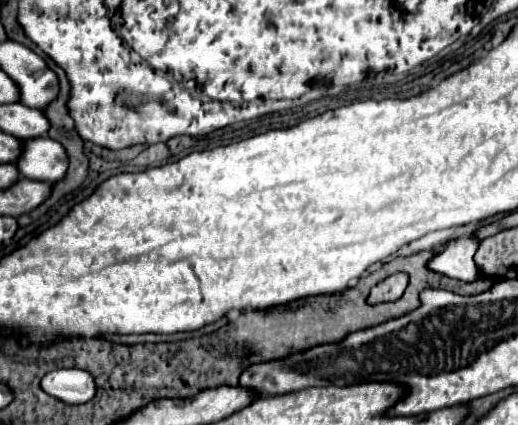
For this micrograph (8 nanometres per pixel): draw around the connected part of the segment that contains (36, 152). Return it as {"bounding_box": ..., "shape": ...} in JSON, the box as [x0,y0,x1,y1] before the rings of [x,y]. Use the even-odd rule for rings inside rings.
{"bounding_box":[16,136,68,184],"shape":[[[42,136],[32,138],[30,142],[22,142],[22,146],[22,158],[16,162],[20,176],[46,184],[64,178],[68,170],[68,156],[56,140]]]}

